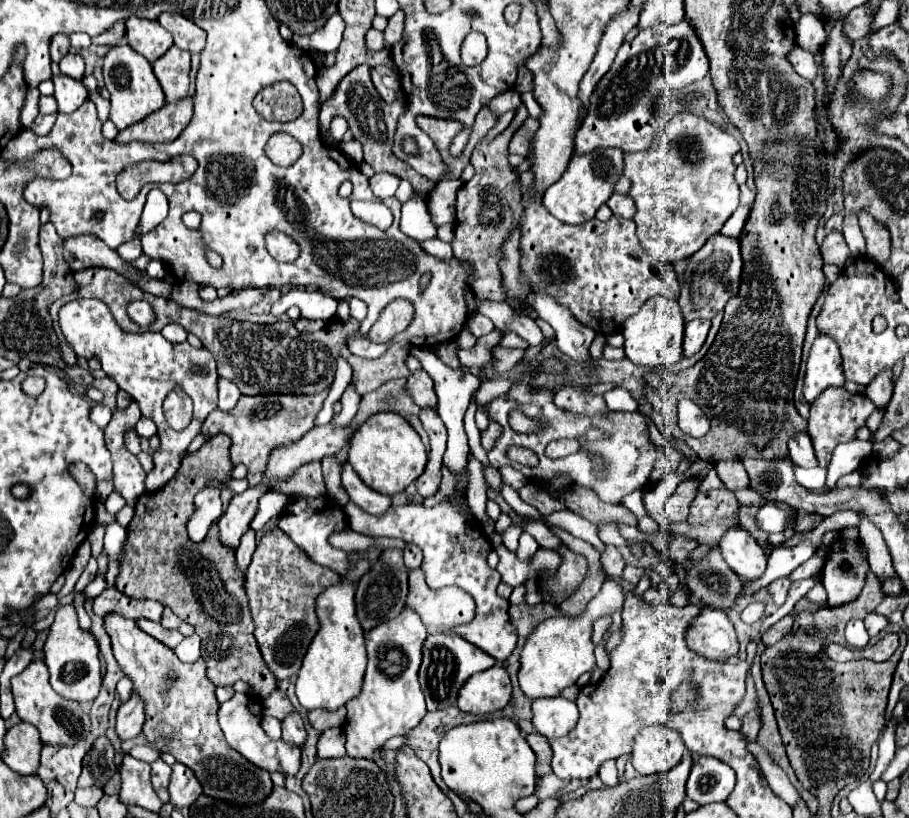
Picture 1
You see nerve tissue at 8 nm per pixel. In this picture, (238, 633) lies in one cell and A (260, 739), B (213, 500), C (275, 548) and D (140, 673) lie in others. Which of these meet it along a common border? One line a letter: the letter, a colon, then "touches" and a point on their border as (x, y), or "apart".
A: touches (258, 695)
B: touches (191, 520)
C: touches (253, 630)
D: touches (206, 673)

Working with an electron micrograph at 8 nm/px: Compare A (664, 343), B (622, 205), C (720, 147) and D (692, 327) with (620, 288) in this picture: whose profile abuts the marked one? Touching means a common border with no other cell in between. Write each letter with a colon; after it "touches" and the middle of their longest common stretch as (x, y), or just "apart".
A: touches (643, 304)
B: touches (621, 217)
C: touches (646, 249)
D: apart

